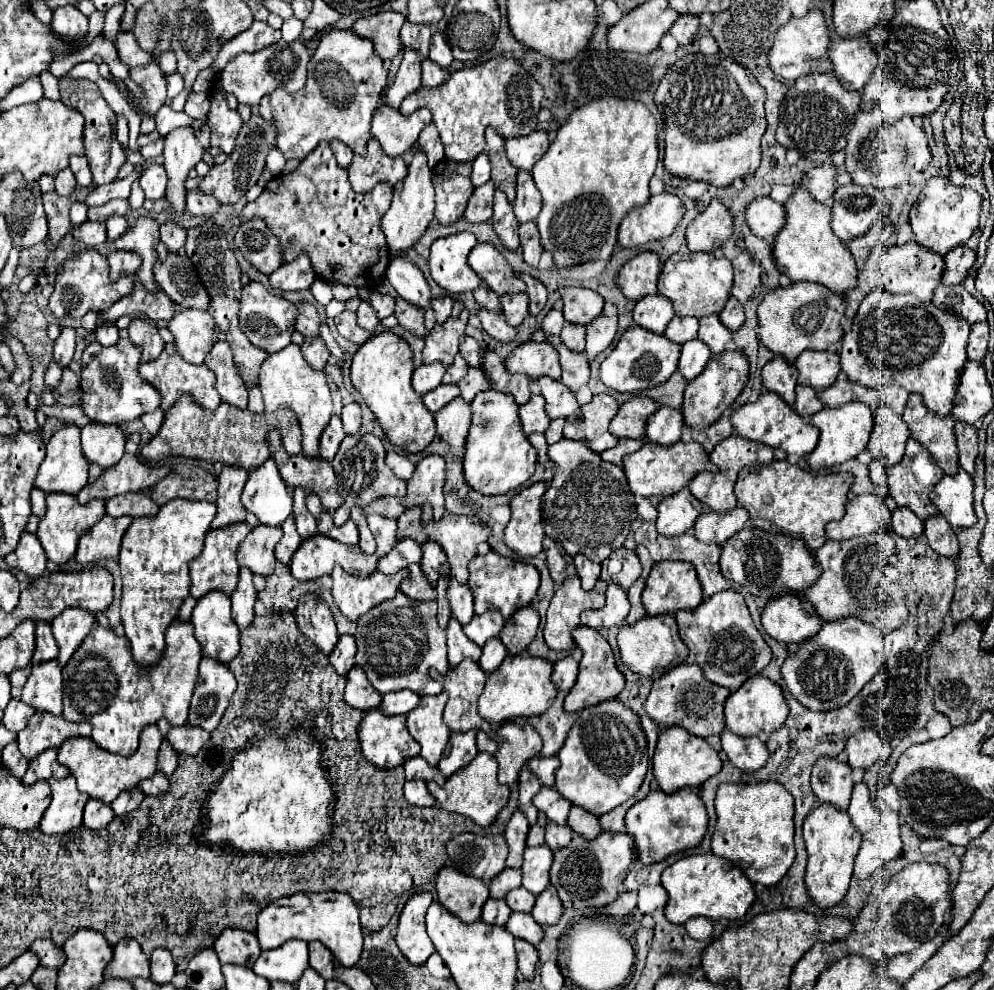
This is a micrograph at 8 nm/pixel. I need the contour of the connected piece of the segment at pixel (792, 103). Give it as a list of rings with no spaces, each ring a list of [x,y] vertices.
[[[806,74],[800,76],[786,92],[780,104],[780,126],[776,140],[788,148],[798,150],[806,160],[824,164],[838,150],[844,150],[846,136],[854,126],[854,114],[860,110],[860,94],[848,92],[834,74]]]

